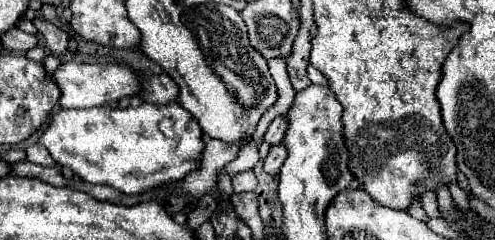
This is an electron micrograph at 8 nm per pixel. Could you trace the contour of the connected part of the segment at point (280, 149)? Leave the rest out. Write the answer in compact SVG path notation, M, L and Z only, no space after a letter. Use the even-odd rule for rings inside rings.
M282 143L270 147L268 157L264 159L264 171L270 173L270 175L274 175L274 177L278 177L278 171L280 171L280 167L284 165L286 157L288 157L288 151L286 151L286 147L284 147Z

